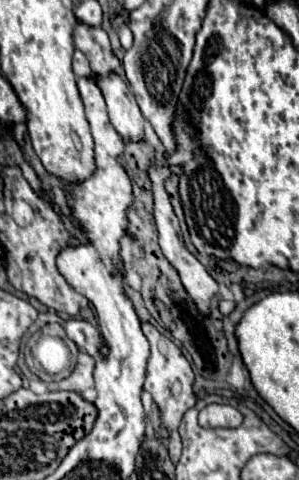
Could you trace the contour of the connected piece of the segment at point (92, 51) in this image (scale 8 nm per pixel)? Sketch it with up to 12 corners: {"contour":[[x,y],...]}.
{"contour":[[77,22],[75,48],[89,58],[99,80],[121,62],[103,28]]}

